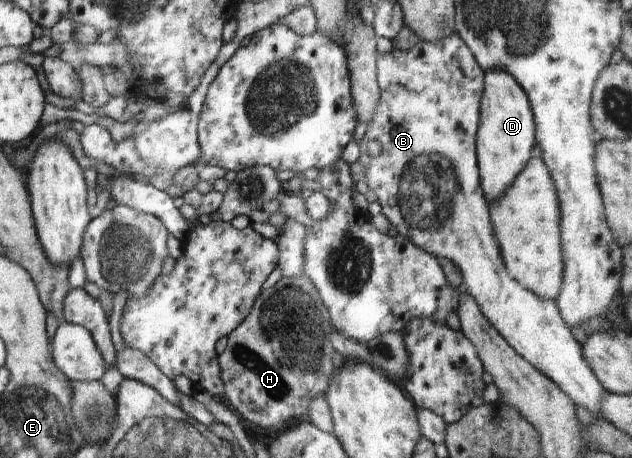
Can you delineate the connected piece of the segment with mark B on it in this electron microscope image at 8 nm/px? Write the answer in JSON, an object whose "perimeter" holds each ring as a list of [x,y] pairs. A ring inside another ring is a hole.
{"perimeter":[[[457,32],[436,42],[419,40],[405,51],[393,48],[384,54],[379,53],[376,59],[376,78],[380,99],[373,121],[367,124],[360,142],[359,161],[366,169],[364,181],[375,191],[383,215],[390,221],[390,225],[397,228],[399,235],[407,236],[413,228],[437,229],[443,224],[443,241],[441,237],[435,237],[433,249],[427,251],[435,257],[449,259],[461,269],[462,289],[474,297],[481,313],[525,361],[552,379],[574,405],[585,407],[596,415],[596,419],[603,418],[600,407],[605,389],[585,361],[581,344],[573,338],[557,304],[554,300],[540,298],[509,277],[503,263],[490,220],[489,203],[481,187],[476,154],[483,76],[484,71]],[[372,139],[377,139],[382,145],[381,153],[377,156],[371,156],[367,152],[367,143]]]}

